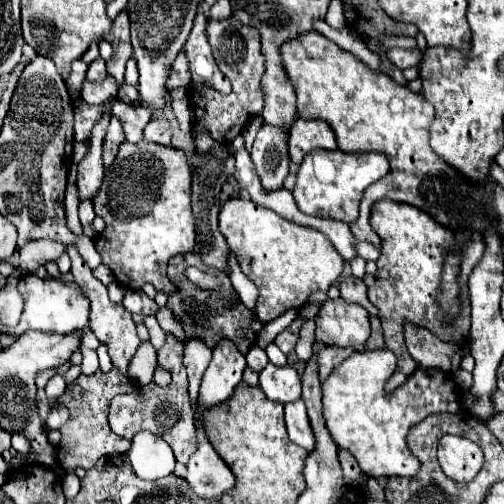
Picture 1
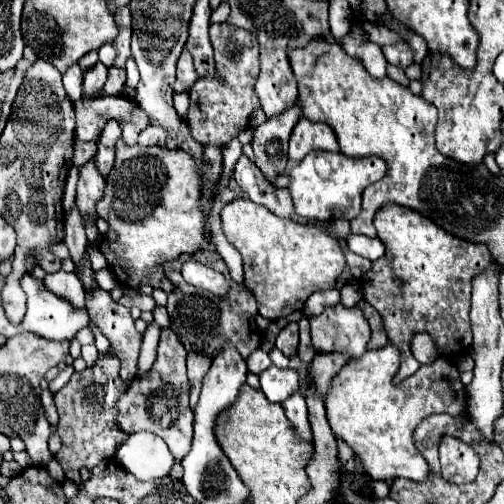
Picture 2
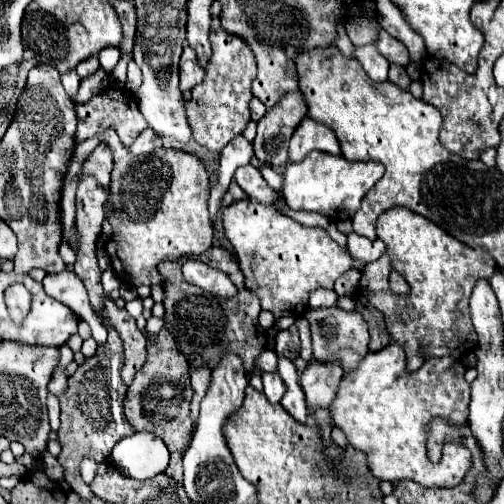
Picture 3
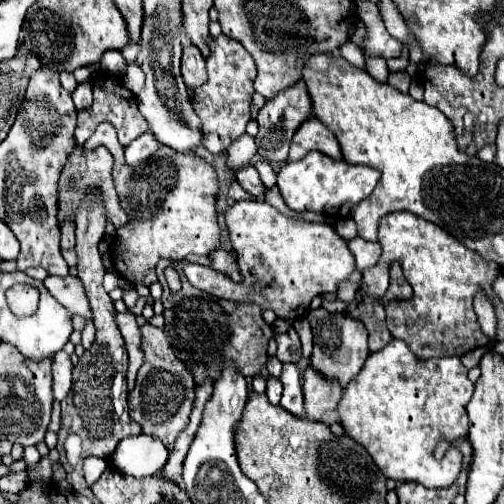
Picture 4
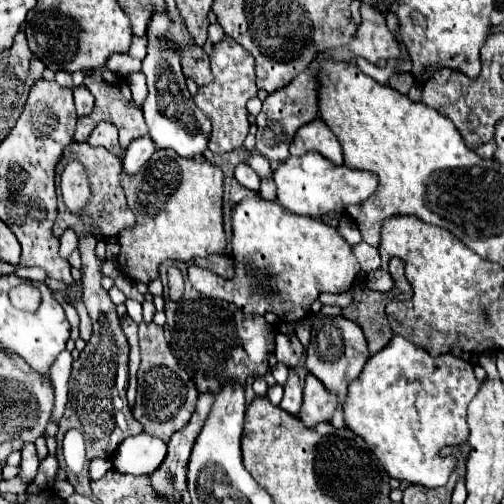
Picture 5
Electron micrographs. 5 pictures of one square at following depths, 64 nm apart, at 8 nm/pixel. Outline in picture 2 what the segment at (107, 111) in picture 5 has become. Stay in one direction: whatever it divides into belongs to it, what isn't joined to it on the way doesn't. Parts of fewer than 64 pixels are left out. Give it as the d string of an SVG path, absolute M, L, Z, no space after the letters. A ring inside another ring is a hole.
M100 96L74 102L76 130L104 130L108 120L118 120L122 140L128 146L136 144L138 134L148 126L148 118L140 106L124 96Z

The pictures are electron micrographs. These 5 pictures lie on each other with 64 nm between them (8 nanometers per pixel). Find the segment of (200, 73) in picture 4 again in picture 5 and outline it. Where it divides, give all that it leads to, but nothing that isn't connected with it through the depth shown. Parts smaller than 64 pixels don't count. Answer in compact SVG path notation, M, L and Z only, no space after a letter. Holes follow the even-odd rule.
M200 46L192 48L192 52L188 52L188 56L182 56L182 70L184 70L186 78L196 80L198 86L206 86L214 80L212 72L210 72L210 56Z

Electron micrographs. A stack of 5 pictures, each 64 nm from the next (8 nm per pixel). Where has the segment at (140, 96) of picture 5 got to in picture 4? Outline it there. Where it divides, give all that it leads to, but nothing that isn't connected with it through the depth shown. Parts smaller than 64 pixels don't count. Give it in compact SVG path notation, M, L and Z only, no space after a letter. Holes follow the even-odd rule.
M130 64L126 76L124 76L124 84L128 84L128 90L132 90L134 94L140 94L144 88L144 72L140 72L140 66Z

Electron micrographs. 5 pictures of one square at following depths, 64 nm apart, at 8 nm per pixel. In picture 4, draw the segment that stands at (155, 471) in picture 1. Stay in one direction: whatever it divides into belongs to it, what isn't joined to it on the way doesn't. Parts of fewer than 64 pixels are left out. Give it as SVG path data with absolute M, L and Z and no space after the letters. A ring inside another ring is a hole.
M138 434L124 438L114 454L110 456L112 466L128 476L152 476L160 472L160 468L168 460L168 448L158 440L148 434Z

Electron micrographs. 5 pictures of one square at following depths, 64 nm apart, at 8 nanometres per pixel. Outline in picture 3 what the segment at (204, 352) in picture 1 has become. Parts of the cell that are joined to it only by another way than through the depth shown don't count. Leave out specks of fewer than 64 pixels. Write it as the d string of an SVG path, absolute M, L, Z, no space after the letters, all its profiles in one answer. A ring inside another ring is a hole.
M200 368L200 372L192 370L190 376L192 376L192 388L194 388L190 418L196 422L198 420L198 412L200 412L200 402L202 402L204 394L208 392L208 386L210 386L210 372L208 372L208 368Z

